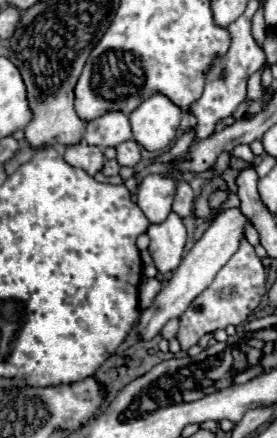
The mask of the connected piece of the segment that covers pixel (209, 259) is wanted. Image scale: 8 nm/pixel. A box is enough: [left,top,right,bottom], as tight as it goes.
[140,206,252,340]

